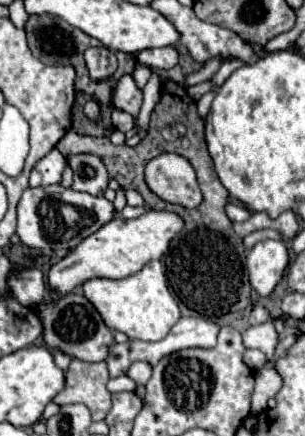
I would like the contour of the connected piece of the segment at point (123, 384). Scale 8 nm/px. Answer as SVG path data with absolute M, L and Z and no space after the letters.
M121 375L121 377L115 377L107 383L107 389L111 393L117 393L117 391L135 391L135 383L127 377L127 375Z

